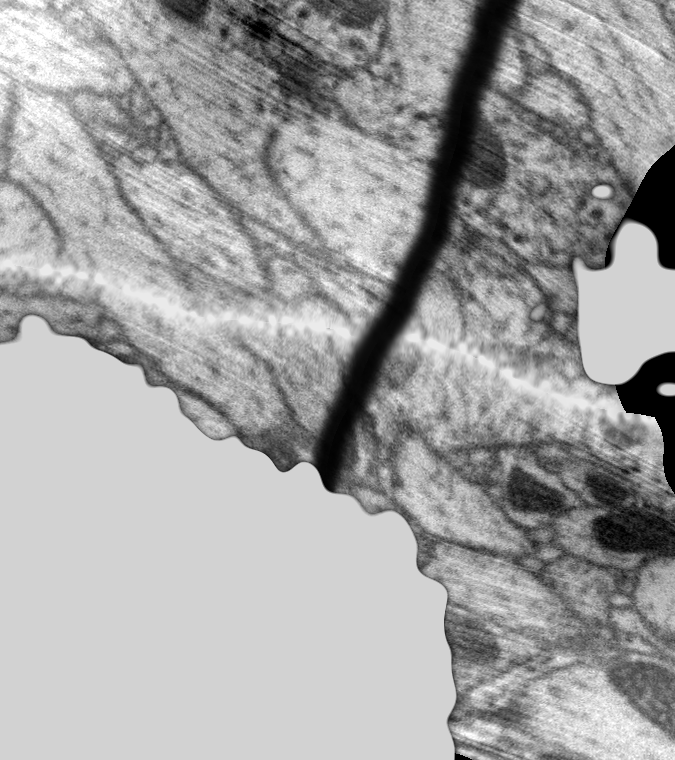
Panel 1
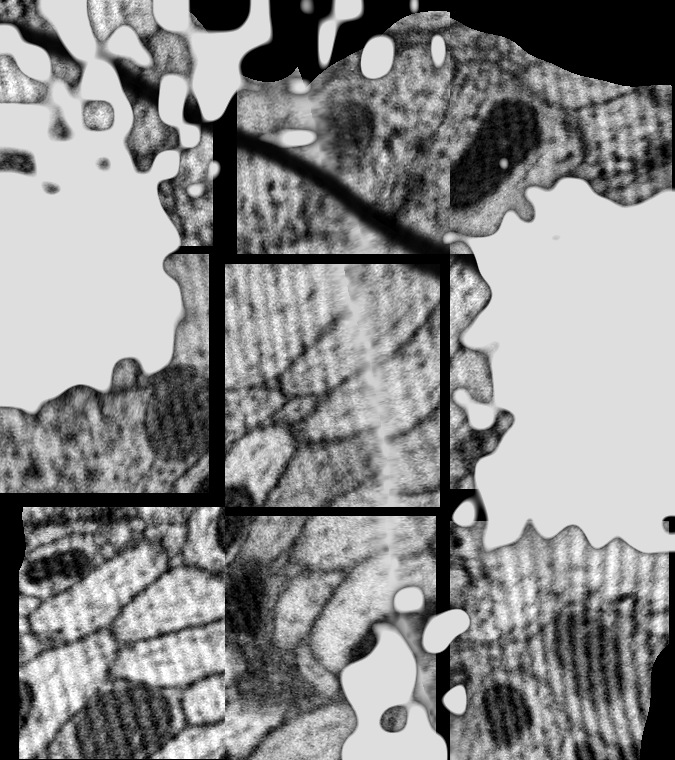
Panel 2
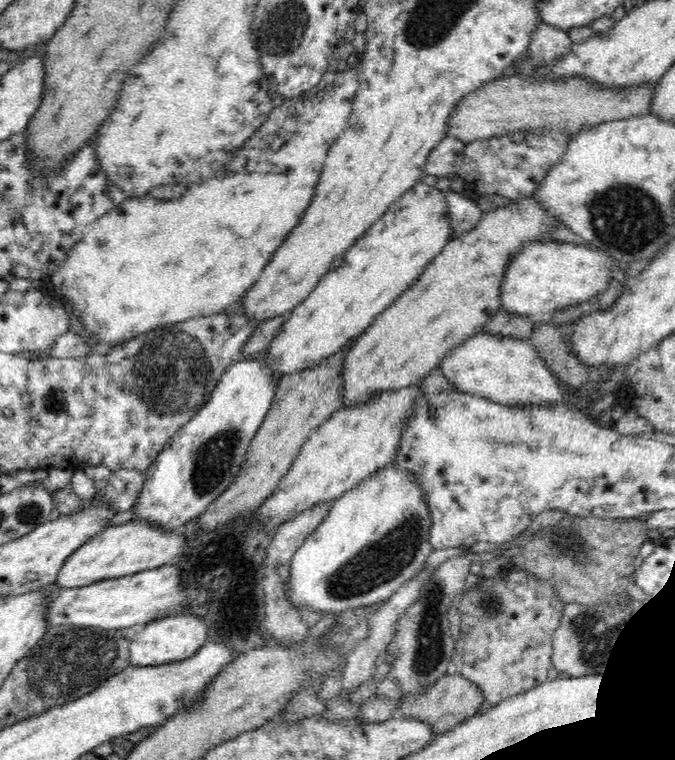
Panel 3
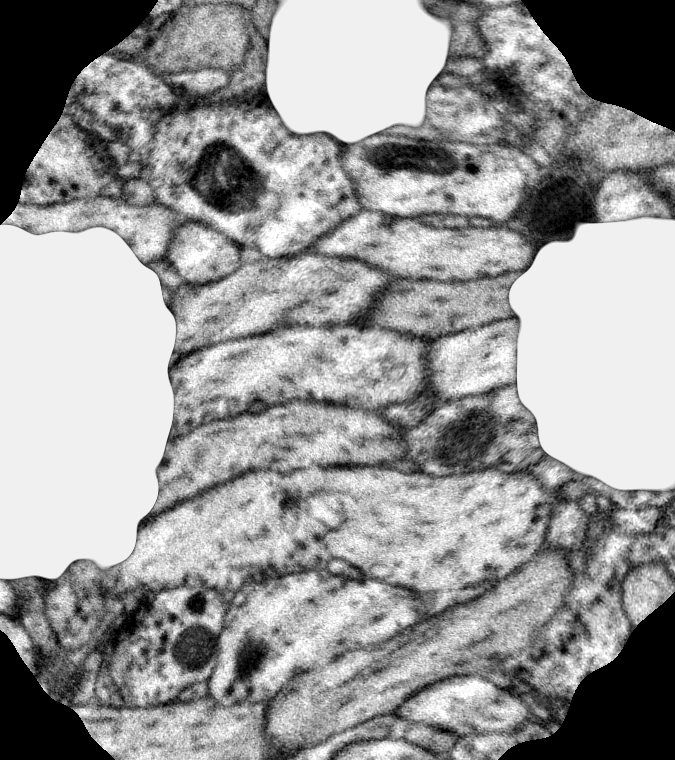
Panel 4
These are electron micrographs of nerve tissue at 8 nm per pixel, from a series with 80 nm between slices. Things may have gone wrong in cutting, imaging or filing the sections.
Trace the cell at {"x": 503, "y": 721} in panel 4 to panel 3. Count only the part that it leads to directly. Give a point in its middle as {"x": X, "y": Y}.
{"x": 7, "y": 108}

